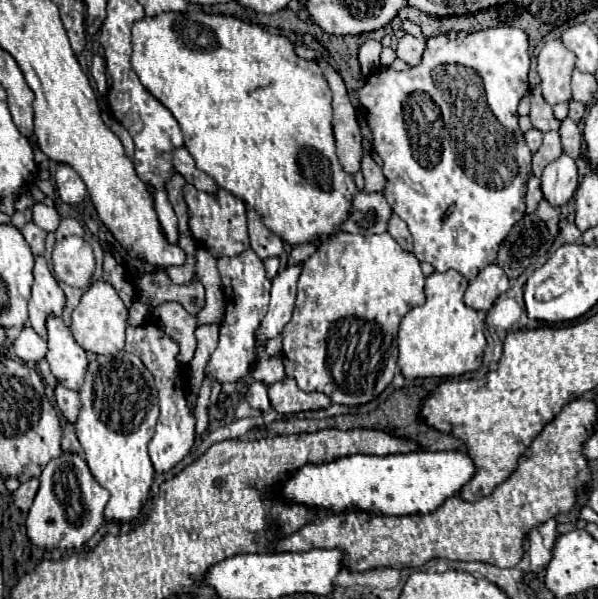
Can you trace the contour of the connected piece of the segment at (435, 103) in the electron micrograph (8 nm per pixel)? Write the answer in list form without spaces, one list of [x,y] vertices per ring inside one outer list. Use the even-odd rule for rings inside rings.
[[[491,28],[491,30],[483,30],[483,32],[473,32],[461,38],[449,38],[449,36],[435,36],[427,40],[427,48],[423,52],[423,60],[419,66],[407,70],[407,72],[397,72],[393,68],[379,68],[377,72],[373,72],[365,86],[359,90],[359,100],[361,106],[365,108],[365,118],[367,124],[371,128],[373,134],[373,148],[375,152],[381,156],[383,160],[383,174],[387,178],[387,186],[383,190],[387,202],[391,204],[393,212],[407,222],[411,236],[413,236],[413,254],[419,262],[429,262],[433,264],[433,268],[437,272],[445,272],[445,270],[457,270],[461,272],[467,280],[475,280],[475,276],[489,264],[493,264],[493,260],[497,258],[497,250],[499,244],[503,242],[503,238],[509,234],[509,230],[513,228],[515,222],[519,222],[525,216],[525,192],[527,192],[527,180],[531,176],[531,152],[523,140],[523,132],[517,126],[517,104],[521,100],[521,96],[527,92],[529,84],[527,84],[527,72],[529,72],[529,48],[527,48],[527,34],[517,30],[517,28]],[[421,112],[425,112],[425,118],[431,122],[431,126],[421,126]],[[485,114],[493,114],[497,120],[487,118]],[[455,204],[453,214],[443,220],[445,210]]]

